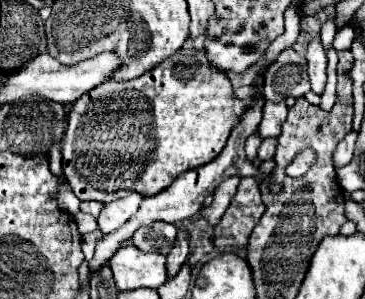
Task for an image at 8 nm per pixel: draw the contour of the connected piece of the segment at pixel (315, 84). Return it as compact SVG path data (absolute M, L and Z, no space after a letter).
M313 38L313 40L309 42L309 48L307 48L305 58L307 58L307 62L309 62L311 90L313 90L317 96L321 96L323 90L325 90L325 82L327 82L327 76L325 76L327 56L325 56L325 50L323 50L319 38Z

